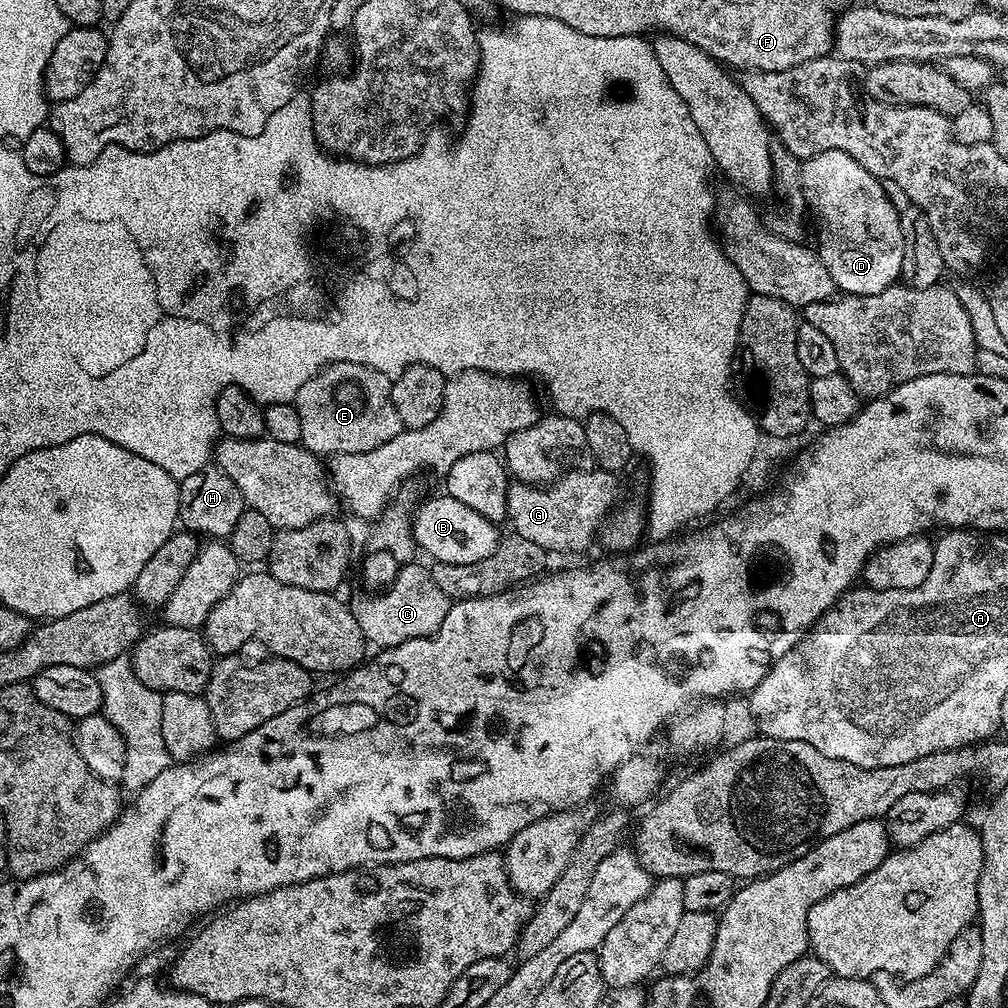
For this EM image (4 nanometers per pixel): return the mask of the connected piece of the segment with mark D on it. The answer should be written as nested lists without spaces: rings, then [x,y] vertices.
[[[826,150],[822,154],[814,154],[801,163],[800,169],[805,205],[820,223],[818,255],[830,278],[834,278],[837,289],[850,296],[865,296],[878,294],[897,283],[902,270],[904,239],[900,213],[897,205],[892,205],[891,198],[884,193],[885,185],[871,176],[865,168],[858,166],[858,162],[854,162],[854,158],[850,158],[850,154],[842,150]]]

